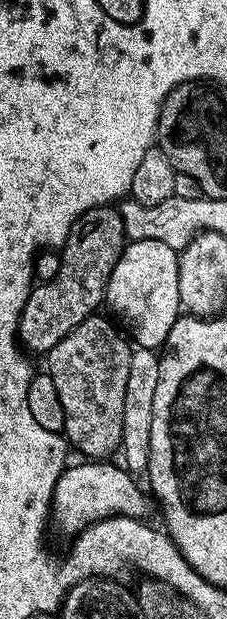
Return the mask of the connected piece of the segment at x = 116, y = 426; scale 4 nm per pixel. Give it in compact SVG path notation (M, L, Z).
M101 313L89 316L64 336L47 354L47 372L59 394L64 413L64 436L90 460L106 460L121 446L124 396L127 391L128 368L133 350L130 340L115 329Z

